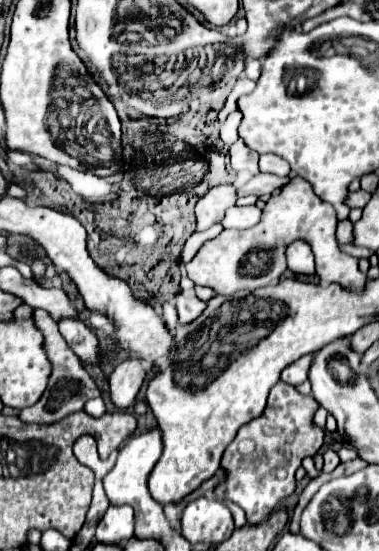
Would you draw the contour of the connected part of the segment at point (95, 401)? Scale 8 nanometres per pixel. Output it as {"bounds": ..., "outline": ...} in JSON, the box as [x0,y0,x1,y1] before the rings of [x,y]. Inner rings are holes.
{"bounds":[83,398,105,418],"outline":[[[91,398],[91,400],[85,402],[83,410],[85,410],[89,416],[99,418],[99,416],[105,414],[105,402],[103,402],[103,398]]]}

